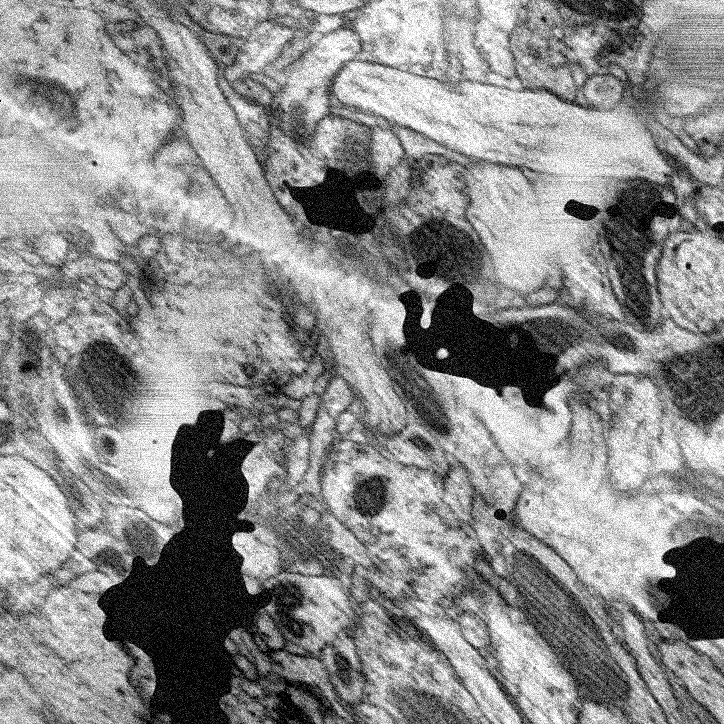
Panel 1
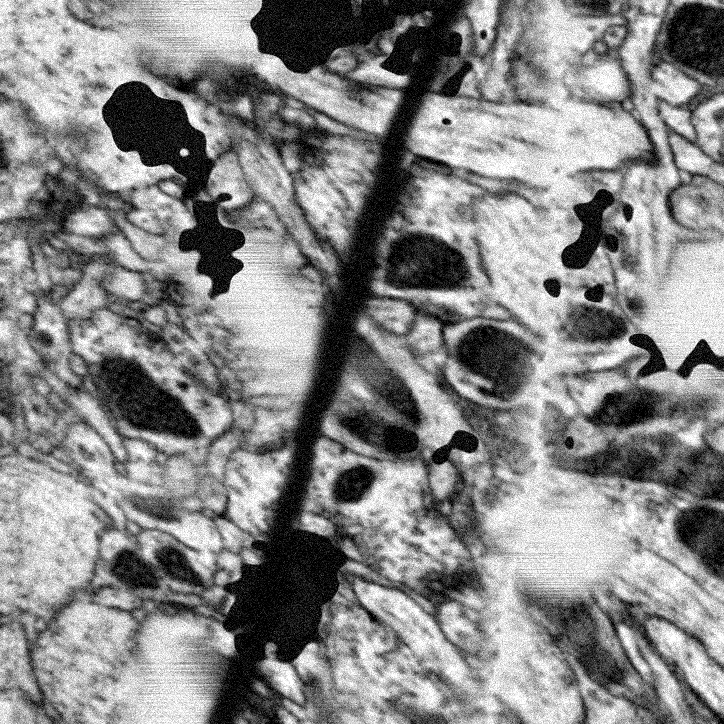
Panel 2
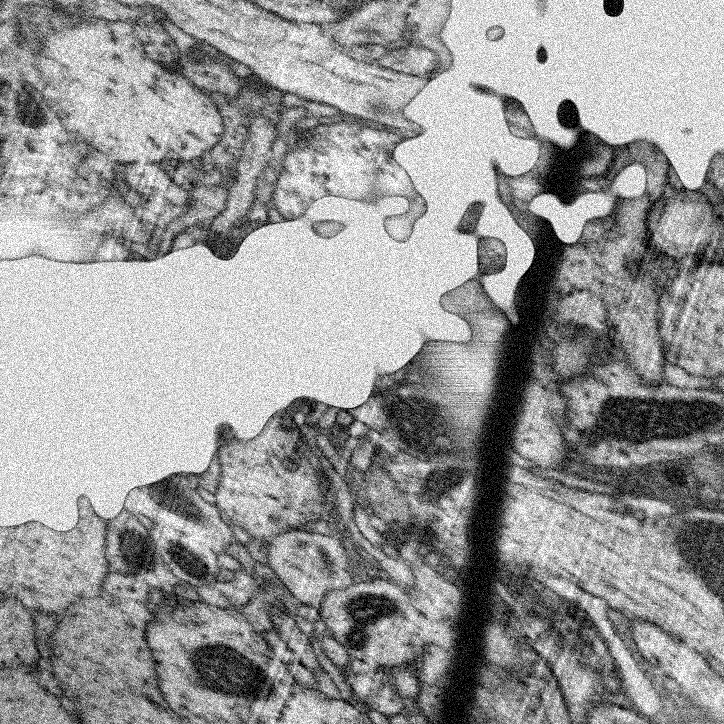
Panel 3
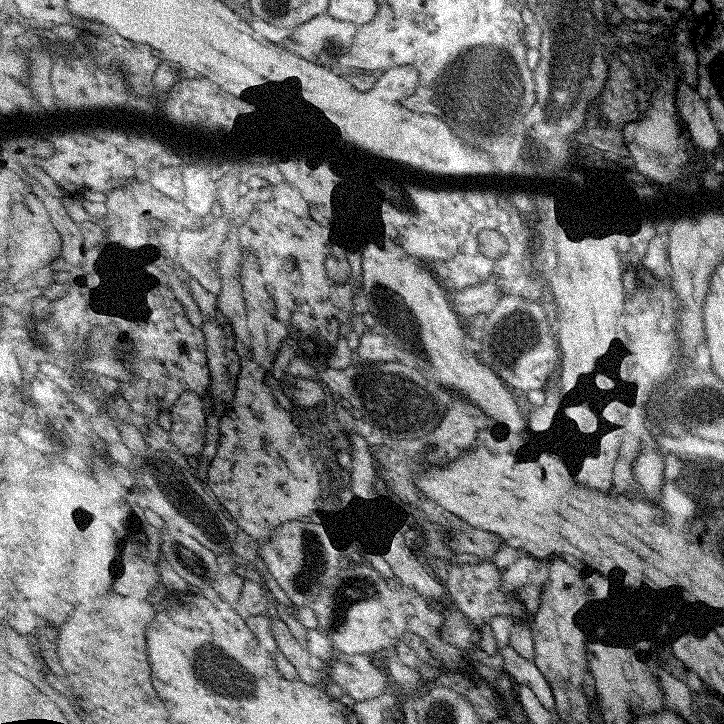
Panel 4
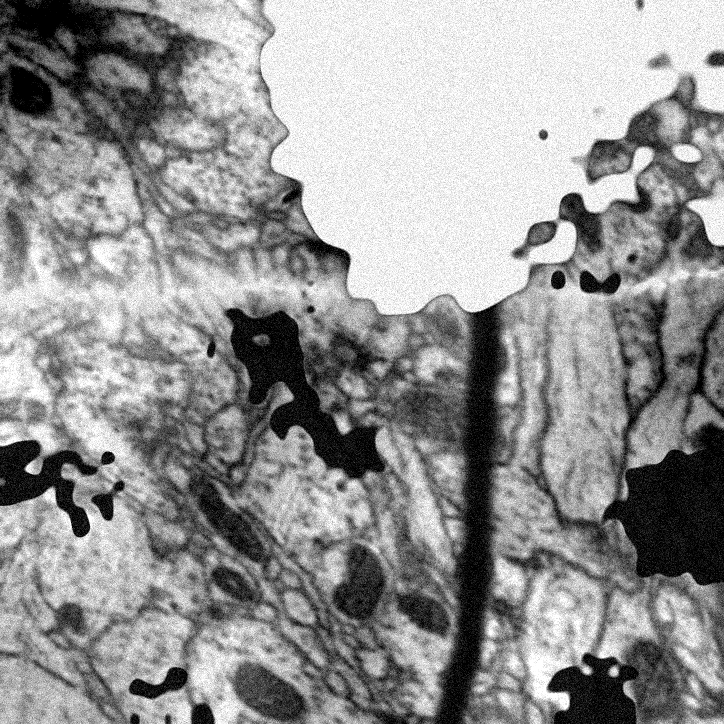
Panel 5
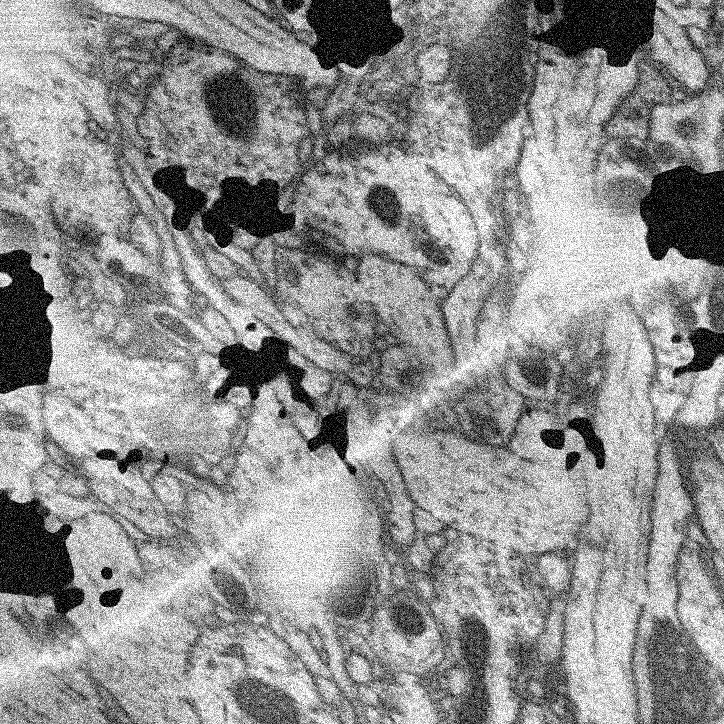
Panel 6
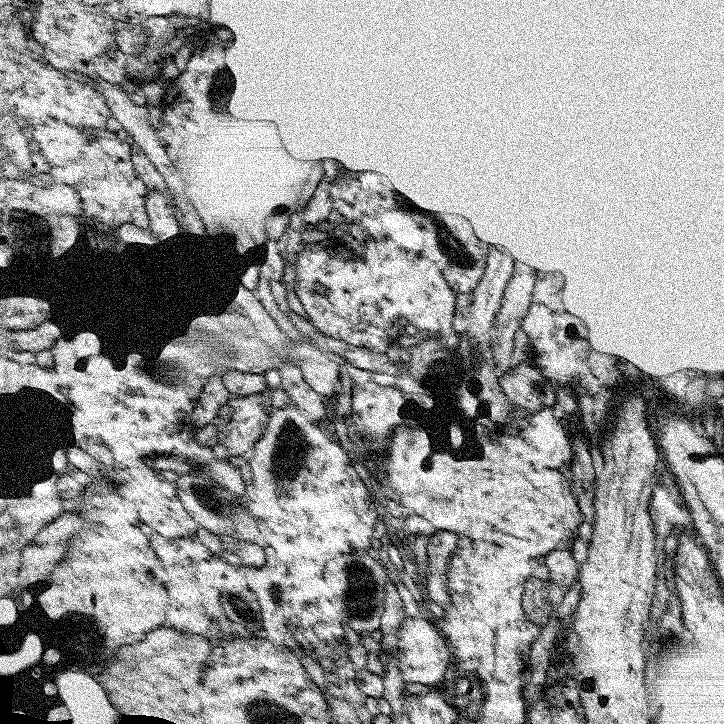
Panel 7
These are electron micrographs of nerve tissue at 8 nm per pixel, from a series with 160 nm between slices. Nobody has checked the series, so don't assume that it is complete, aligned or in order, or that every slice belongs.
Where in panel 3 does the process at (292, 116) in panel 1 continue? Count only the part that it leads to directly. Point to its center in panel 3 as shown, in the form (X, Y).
(414, 61)

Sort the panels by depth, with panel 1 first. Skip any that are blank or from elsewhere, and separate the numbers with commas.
1, 2, 3, 4, 5, 6, 7

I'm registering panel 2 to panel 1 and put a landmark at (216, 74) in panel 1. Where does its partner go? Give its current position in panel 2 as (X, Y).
(237, 96)

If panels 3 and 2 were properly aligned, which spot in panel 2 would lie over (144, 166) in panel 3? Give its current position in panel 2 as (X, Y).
(150, 180)

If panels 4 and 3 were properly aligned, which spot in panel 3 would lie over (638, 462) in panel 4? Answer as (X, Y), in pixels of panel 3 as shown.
(609, 471)

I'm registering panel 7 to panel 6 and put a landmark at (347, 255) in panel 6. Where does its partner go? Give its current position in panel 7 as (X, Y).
(354, 251)

